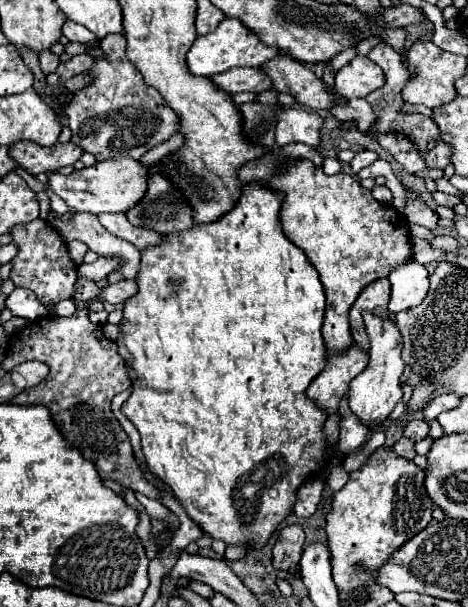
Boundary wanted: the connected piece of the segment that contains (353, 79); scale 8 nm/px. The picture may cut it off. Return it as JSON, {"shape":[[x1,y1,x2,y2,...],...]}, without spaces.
{"shape":[[355,57,335,75,335,91,345,99,365,97,385,83,383,69,369,57]]}

